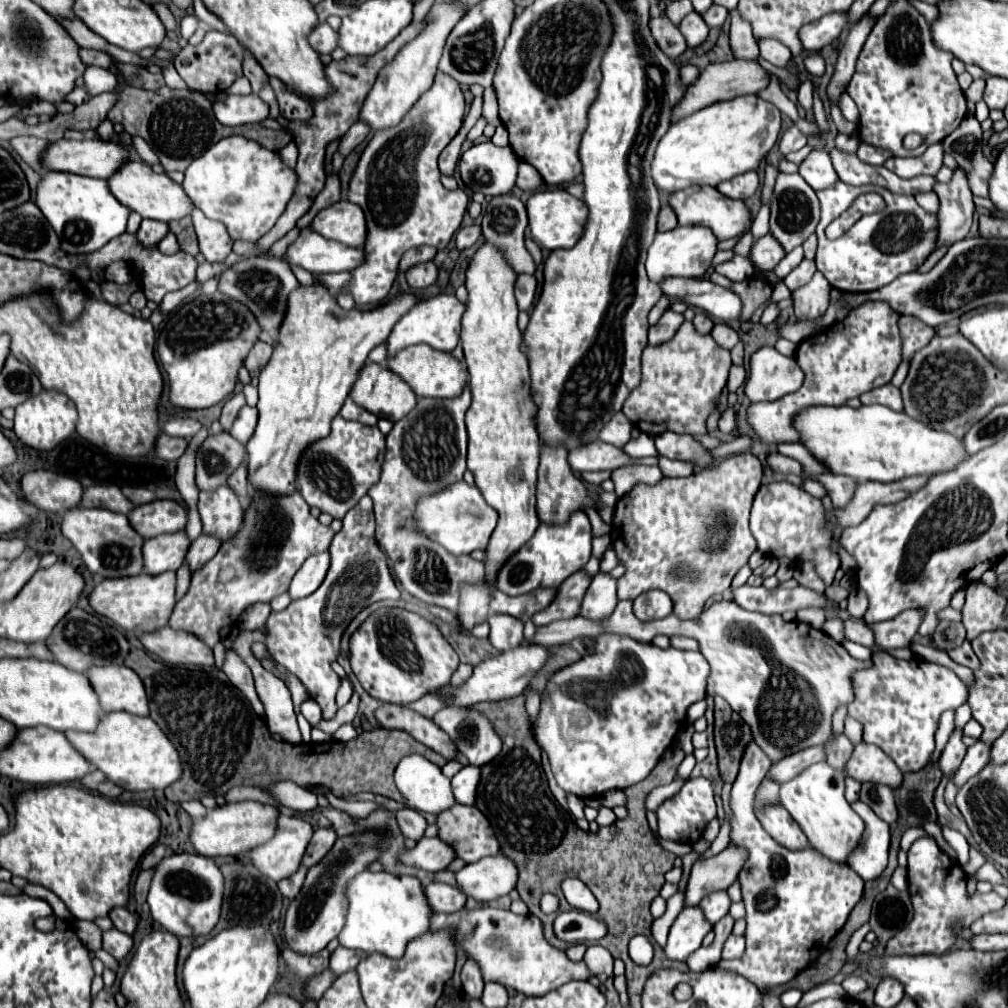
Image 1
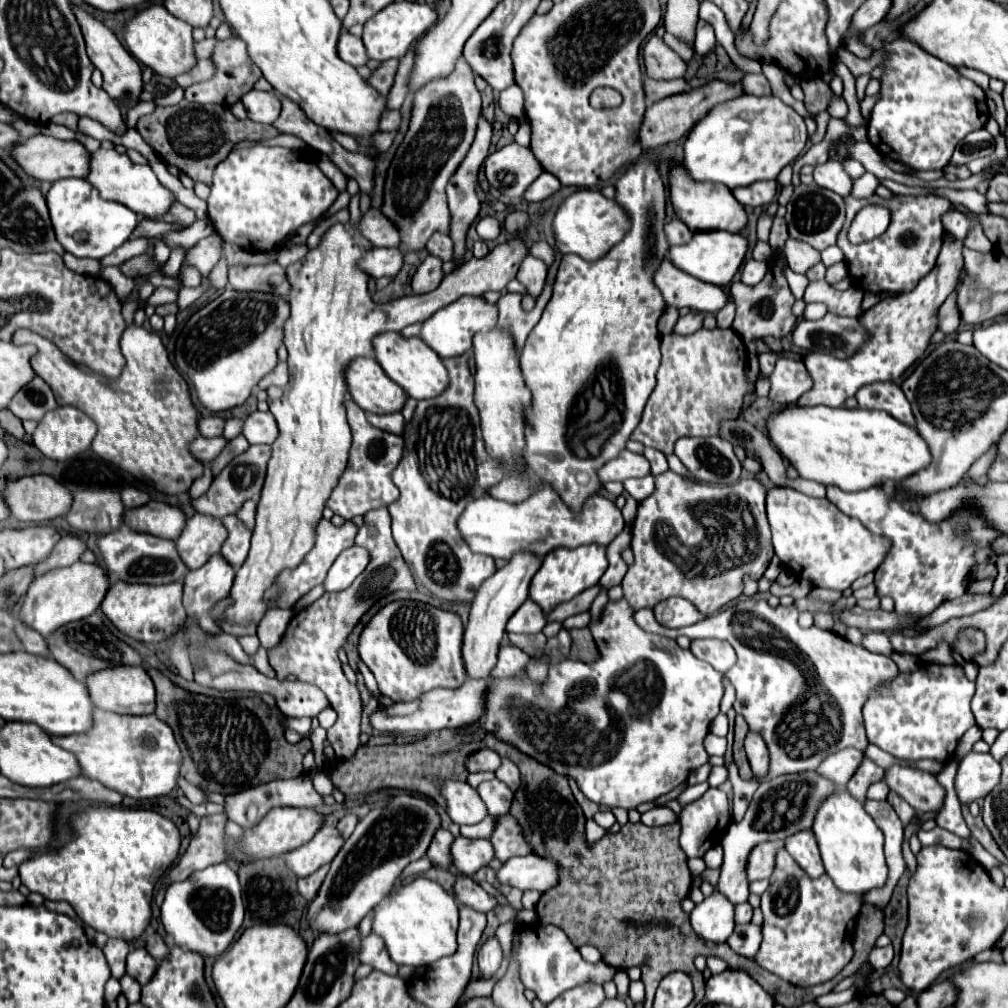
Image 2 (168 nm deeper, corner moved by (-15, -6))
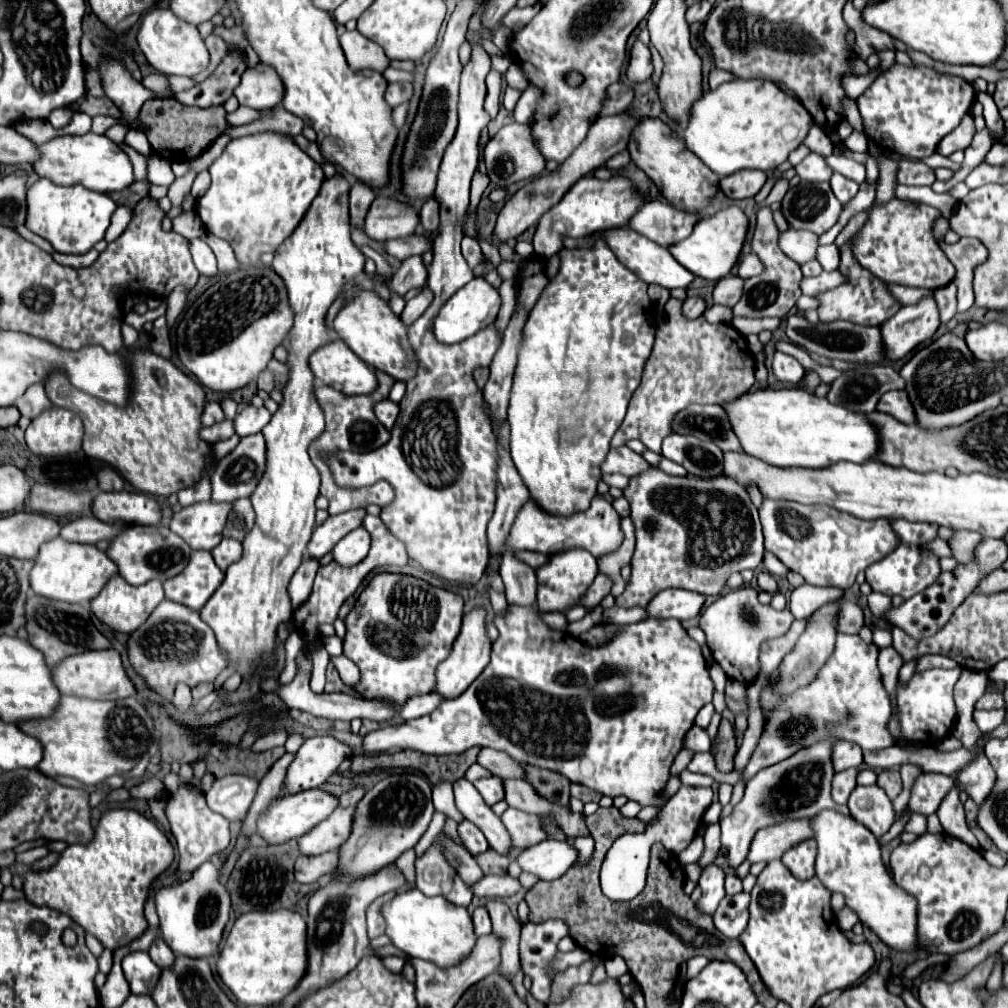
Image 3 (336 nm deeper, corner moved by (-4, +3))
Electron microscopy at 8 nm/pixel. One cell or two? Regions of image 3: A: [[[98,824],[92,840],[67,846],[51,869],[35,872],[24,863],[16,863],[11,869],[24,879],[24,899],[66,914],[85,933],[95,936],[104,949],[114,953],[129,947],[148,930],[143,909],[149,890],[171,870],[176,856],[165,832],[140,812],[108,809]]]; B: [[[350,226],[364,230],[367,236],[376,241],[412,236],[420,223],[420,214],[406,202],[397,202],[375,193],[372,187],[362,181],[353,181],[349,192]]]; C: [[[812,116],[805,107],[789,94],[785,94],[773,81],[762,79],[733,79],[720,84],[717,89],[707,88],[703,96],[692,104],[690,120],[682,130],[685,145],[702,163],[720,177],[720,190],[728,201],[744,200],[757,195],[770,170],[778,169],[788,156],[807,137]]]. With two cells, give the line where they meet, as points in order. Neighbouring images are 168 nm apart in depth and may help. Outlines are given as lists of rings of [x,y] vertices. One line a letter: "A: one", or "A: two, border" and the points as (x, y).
A: one
B: two, border (377, 194), (372, 199), (365, 213), (364, 229)
C: two, border (767, 173), (761, 169), (744, 168), (720, 178)

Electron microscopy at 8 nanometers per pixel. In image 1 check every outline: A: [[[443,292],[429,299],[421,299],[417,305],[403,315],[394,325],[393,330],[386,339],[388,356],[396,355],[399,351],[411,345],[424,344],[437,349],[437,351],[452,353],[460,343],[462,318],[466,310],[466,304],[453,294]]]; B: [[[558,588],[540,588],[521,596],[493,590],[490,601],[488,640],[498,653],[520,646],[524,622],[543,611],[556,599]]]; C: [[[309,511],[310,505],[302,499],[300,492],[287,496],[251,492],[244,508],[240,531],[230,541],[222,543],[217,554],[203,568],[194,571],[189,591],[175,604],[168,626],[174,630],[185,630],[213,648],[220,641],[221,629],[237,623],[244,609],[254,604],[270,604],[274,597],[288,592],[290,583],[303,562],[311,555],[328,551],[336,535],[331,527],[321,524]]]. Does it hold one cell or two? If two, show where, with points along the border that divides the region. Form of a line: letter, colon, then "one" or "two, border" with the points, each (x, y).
A: one
B: two, border (490, 614), (503, 612), (521, 618), (524, 621)
C: one

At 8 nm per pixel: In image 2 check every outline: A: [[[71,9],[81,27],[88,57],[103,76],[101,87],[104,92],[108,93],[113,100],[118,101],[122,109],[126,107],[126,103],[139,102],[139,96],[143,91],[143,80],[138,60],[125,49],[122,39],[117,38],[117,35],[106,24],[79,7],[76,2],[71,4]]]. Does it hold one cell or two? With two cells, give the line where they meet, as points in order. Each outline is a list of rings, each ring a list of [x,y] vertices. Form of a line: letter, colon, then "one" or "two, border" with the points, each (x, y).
A: one

